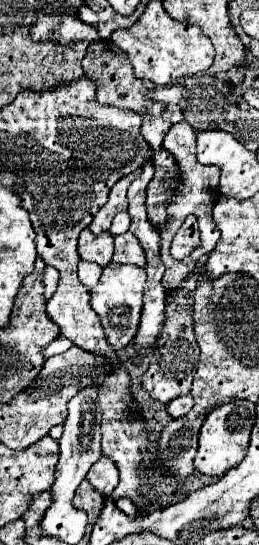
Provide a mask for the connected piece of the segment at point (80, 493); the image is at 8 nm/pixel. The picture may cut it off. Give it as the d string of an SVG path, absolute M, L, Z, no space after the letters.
M83 481L79 485L75 497L73 497L73 505L77 509L87 511L87 515L89 515L89 527L93 527L95 521L97 521L97 517L99 517L99 513L101 513L101 507L105 505L105 497L99 491L95 491L89 481Z

